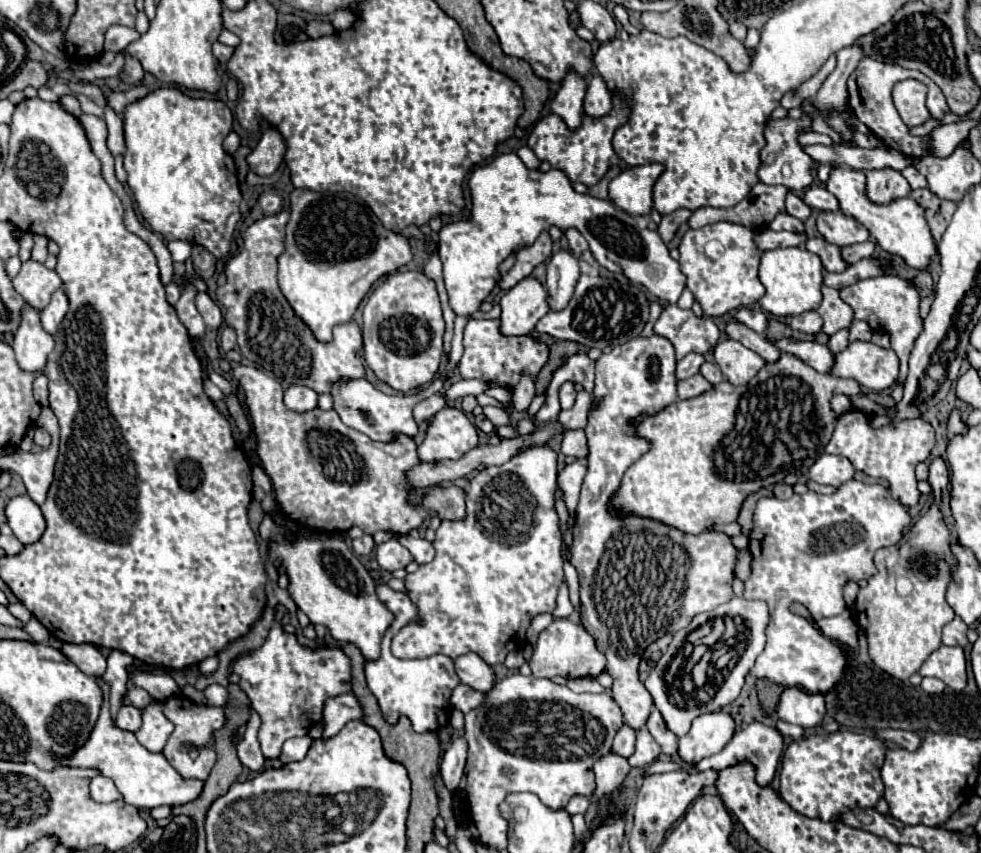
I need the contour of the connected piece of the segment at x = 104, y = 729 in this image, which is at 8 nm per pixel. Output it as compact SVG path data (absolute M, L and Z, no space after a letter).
M100 678L100 688L104 690L104 704L100 718L88 738L88 742L76 750L70 758L60 758L58 762L64 766L72 768L100 768L102 776L112 778L118 792L124 796L124 802L134 806L134 808L156 808L162 804L168 806L178 806L178 804L188 804L196 800L202 794L204 780L198 778L188 778L184 780L162 754L152 754L148 752L132 732L124 732L118 726L112 724L110 712L108 712L108 684L104 684Z

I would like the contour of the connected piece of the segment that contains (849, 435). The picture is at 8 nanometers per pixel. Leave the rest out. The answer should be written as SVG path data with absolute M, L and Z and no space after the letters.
M848 410L838 416L838 424L834 428L834 434L830 442L826 444L826 454L840 454L846 456L856 470L862 470L864 474L872 478L884 478L890 484L892 498L898 500L904 506L916 506L920 492L916 488L916 476L914 468L916 464L924 462L936 444L934 428L930 422L922 418L912 420L900 420L894 424L886 424L880 428L870 426L870 416L862 410Z

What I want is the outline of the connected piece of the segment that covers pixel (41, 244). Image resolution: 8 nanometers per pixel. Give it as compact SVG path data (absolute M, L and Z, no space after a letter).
M34 236L34 248L32 248L32 260L36 262L46 262L46 256L48 256L48 250L46 250L46 244L48 244L48 238L46 236Z

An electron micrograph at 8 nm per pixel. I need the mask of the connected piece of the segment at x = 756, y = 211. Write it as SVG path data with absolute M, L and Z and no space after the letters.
M756 184L750 194L732 208L698 208L690 220L690 228L702 228L714 222L734 222L750 226L752 230L766 230L776 214L784 212L784 198L788 190L784 186Z

